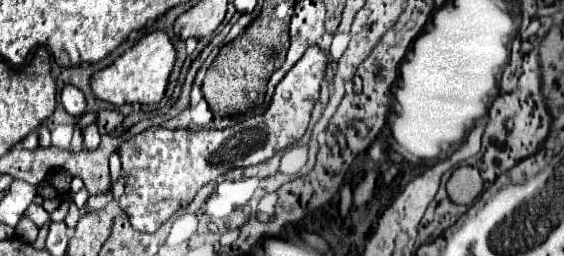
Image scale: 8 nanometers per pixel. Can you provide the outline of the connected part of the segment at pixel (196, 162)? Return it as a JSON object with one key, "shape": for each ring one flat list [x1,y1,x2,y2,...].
{"shape":[[310,46,292,70,276,84,268,110,224,130,170,130,152,126,120,144,118,154,126,172,124,194,118,198,132,228,156,232,178,208,188,206,196,192,232,168,254,166,296,144,310,122,314,102,320,98,320,84,326,76,330,54]]}

